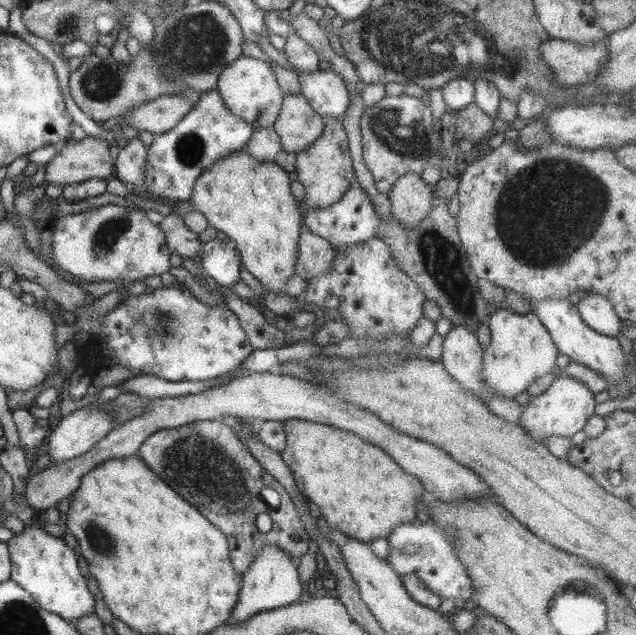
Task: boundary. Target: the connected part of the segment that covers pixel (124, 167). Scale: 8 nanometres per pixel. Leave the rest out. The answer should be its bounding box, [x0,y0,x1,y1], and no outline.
[114,136,149,198]

